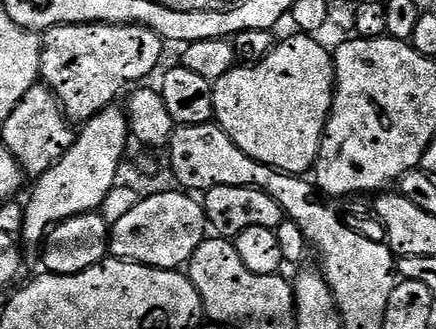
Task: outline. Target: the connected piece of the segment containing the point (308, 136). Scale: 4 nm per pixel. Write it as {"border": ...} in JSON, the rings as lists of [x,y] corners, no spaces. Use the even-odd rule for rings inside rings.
{"border":[[[294,35],[288,38],[287,44],[276,43],[261,62],[236,66],[229,74],[214,81],[214,123],[223,128],[236,146],[249,154],[249,158],[279,172],[303,176],[314,169],[319,159],[319,147],[327,131],[327,120],[331,117],[331,104],[335,100],[335,62],[332,53],[320,46],[314,35]]]}

